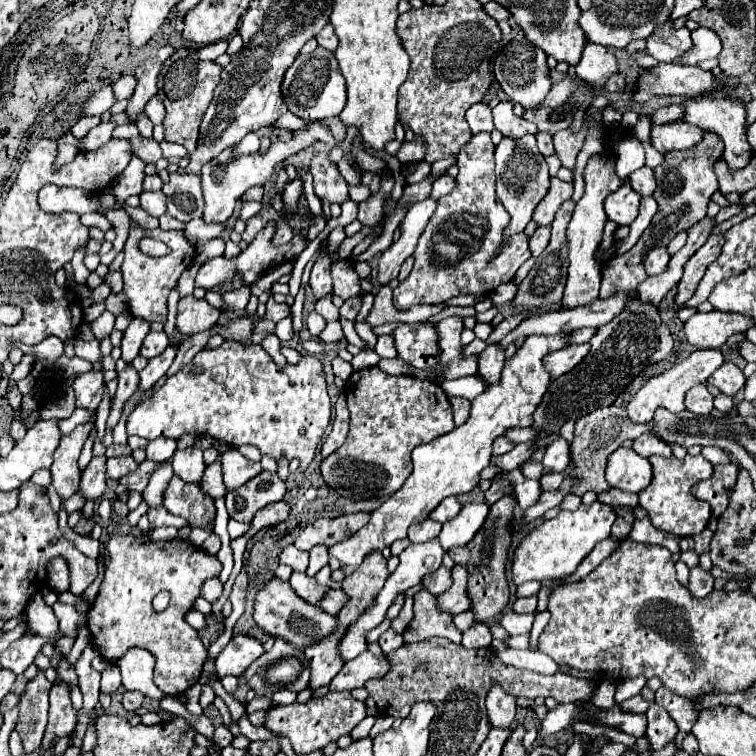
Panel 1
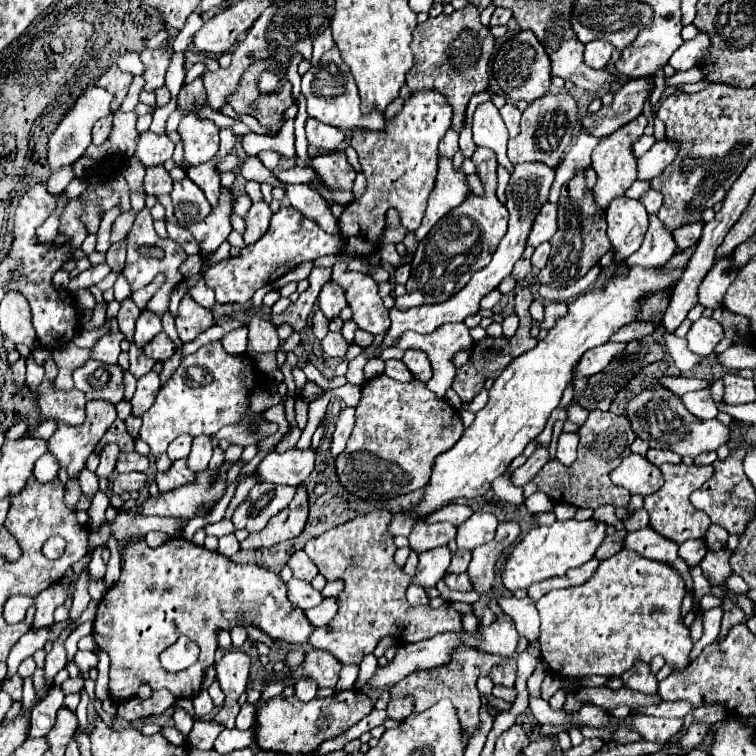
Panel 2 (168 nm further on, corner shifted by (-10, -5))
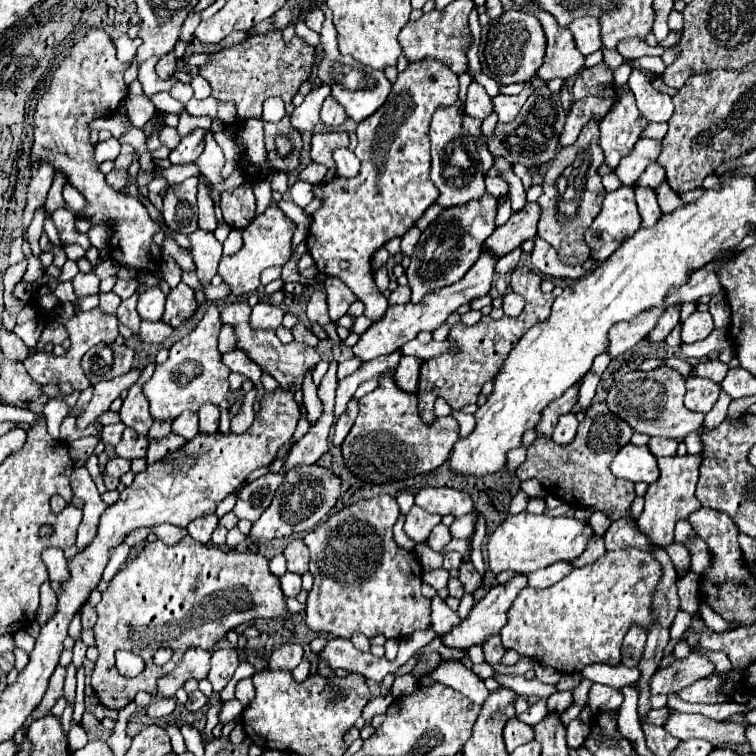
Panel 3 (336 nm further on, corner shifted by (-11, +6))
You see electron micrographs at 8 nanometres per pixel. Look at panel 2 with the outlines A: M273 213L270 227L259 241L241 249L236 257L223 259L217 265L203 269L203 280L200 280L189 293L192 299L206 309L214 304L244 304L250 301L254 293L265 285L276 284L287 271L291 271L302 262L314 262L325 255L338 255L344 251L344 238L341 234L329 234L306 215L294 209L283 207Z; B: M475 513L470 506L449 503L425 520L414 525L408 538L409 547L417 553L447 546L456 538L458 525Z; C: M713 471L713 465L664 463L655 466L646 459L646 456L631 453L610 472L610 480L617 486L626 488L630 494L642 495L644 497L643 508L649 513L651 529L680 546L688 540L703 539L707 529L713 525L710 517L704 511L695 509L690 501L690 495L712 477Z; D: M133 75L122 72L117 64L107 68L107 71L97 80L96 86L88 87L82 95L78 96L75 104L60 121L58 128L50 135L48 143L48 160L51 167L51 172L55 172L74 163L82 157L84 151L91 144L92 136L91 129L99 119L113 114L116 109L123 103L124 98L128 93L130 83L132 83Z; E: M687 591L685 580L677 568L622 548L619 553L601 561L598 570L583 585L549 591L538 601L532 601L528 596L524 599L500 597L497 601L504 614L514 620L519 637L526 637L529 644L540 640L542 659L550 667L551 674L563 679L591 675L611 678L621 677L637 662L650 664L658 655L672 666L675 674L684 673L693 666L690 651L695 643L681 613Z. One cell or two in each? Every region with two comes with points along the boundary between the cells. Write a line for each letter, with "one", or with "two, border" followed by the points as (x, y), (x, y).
A: two, border (204, 279), (204, 282), (213, 291), (214, 299), (217, 302)
B: two, border (425, 521), (446, 521), (456, 528)
C: two, border (659, 466), (664, 482), (658, 490), (644, 497)
D: two, border (96, 86), (104, 88), (113, 96), (110, 105), (112, 112)
E: two, border (535, 601), (535, 607), (540, 619), (539, 638)

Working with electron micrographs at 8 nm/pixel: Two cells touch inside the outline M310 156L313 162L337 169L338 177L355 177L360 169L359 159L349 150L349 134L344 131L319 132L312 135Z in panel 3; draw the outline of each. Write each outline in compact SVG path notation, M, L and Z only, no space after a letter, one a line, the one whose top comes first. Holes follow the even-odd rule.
M344 131L319 132L312 135L310 156L313 162L327 166L328 170L335 170L333 152L337 148L349 146L349 134Z
M348 147L337 148L332 156L338 177L355 177L360 169L359 159Z

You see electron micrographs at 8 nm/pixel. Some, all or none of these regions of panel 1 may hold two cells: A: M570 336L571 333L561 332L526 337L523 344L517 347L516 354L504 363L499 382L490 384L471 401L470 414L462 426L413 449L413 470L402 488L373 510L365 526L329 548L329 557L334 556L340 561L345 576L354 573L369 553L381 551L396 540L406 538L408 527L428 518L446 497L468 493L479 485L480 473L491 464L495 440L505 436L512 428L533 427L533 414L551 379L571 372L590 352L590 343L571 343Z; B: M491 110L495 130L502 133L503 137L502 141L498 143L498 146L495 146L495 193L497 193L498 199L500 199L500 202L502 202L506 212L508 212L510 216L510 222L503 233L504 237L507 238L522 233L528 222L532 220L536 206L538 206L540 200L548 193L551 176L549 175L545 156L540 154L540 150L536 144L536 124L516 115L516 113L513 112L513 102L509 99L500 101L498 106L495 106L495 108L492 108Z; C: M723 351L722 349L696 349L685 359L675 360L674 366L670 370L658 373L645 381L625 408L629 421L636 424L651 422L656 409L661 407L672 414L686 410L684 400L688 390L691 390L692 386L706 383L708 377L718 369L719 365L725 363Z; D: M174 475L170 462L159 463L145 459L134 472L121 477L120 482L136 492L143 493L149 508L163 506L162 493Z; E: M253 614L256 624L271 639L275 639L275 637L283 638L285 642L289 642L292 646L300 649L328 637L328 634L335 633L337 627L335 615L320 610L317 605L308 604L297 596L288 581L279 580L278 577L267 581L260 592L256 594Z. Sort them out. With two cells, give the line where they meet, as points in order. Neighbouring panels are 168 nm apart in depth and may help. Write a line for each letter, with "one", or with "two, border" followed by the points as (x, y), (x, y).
A: two, border (571, 343), (555, 349), (543, 358), (544, 368), (551, 378)
B: two, border (535, 135), (533, 133), (526, 133), (517, 139), (507, 136), (503, 137)
C: one
D: two, border (159, 463), (151, 472), (143, 492)
E: one

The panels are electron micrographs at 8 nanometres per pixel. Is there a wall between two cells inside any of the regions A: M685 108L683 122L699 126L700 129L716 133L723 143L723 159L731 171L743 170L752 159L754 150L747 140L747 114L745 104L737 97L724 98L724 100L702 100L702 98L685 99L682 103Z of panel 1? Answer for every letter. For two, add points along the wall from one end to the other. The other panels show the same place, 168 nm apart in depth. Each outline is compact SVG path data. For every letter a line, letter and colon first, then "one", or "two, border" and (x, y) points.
A: one

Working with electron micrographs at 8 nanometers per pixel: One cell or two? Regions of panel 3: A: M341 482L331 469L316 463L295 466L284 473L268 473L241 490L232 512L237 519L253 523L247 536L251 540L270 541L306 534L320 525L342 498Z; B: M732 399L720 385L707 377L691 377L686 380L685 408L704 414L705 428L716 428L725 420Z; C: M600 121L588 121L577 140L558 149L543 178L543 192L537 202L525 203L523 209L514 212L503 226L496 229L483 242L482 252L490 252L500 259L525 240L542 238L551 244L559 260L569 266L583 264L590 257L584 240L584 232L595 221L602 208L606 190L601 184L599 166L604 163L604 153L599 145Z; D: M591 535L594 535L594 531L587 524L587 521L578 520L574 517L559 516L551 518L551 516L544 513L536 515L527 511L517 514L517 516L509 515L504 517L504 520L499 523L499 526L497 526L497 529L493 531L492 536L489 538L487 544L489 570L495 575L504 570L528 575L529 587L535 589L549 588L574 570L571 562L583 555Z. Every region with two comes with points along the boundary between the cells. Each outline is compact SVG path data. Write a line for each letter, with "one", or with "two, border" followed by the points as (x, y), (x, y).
A: two, border (282, 473), (282, 484), (274, 492), (269, 505), (253, 523)
B: two, border (722, 389), (714, 402), (704, 415)
C: two, border (536, 202), (539, 208), (536, 236)
D: two, border (570, 563), (563, 561), (551, 563), (532, 571), (529, 575)

